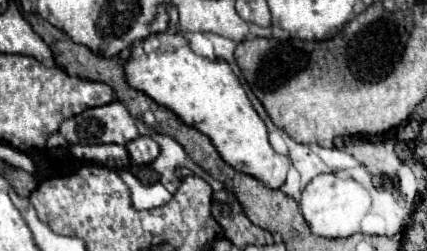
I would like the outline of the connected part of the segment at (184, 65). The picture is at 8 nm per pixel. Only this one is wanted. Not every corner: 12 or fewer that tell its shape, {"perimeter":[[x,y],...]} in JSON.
{"perimeter":[[184,35],[130,47],[128,85],[208,135],[270,189],[290,159],[268,143],[230,65]]}

